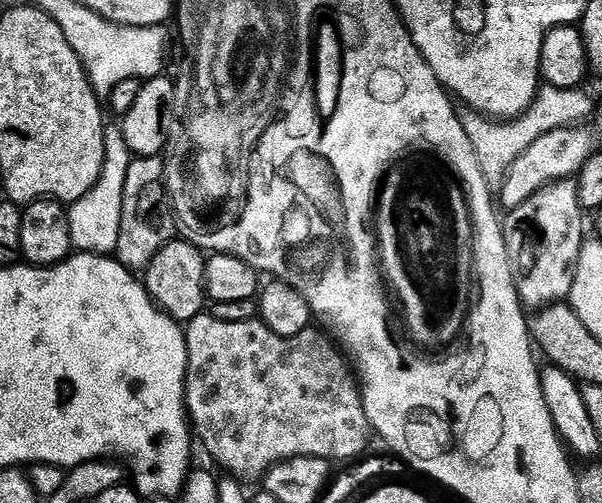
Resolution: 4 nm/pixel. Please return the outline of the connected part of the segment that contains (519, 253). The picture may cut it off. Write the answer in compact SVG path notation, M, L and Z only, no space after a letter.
M572 180L552 182L530 196L526 204L507 211L506 217L502 222L506 252L512 261L520 301L529 307L543 308L567 299L574 284L576 261L586 241L586 214L580 205L580 186Z

